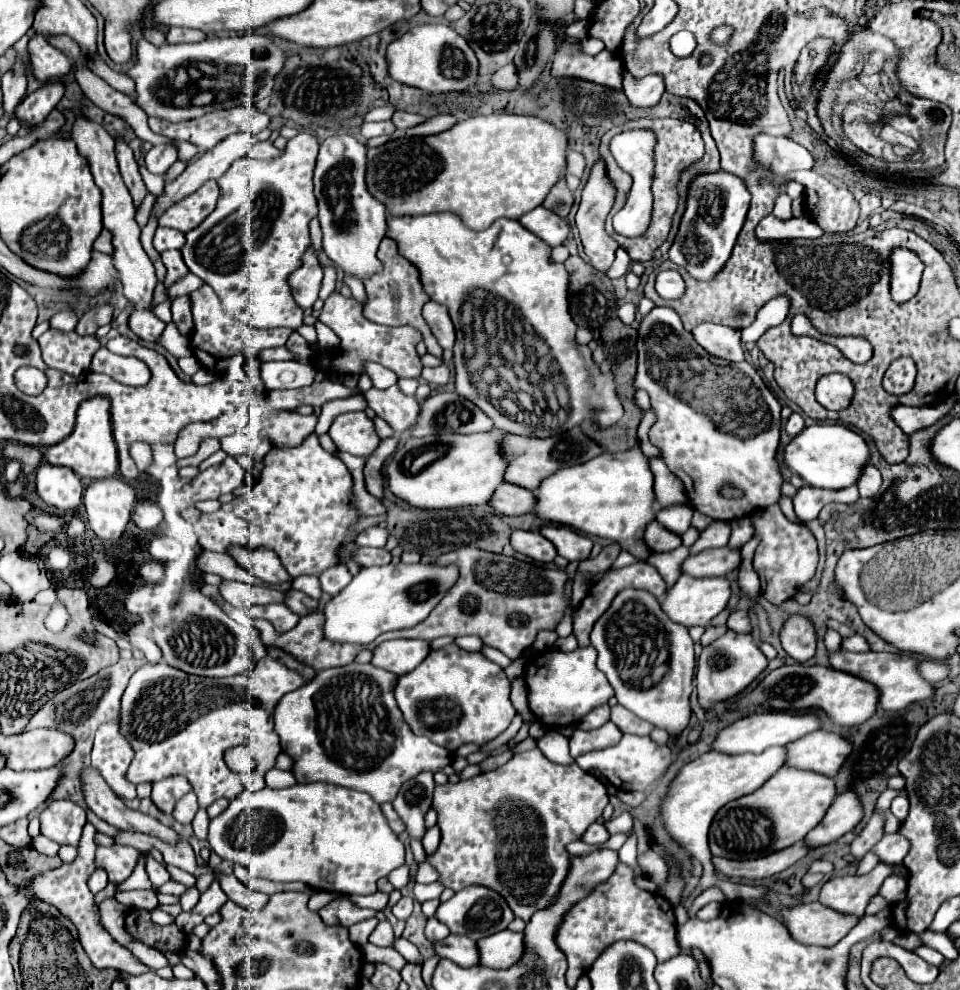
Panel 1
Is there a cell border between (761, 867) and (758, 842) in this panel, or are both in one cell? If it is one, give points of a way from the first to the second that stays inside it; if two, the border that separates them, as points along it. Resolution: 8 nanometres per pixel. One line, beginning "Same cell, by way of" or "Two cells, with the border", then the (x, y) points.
Two cells, with the border (713, 857), (722, 857), (734, 860), (763, 858), (767, 855), (773, 854), (775, 851), (786, 849), (788, 846), (793, 846), (796, 842), (805, 840)

